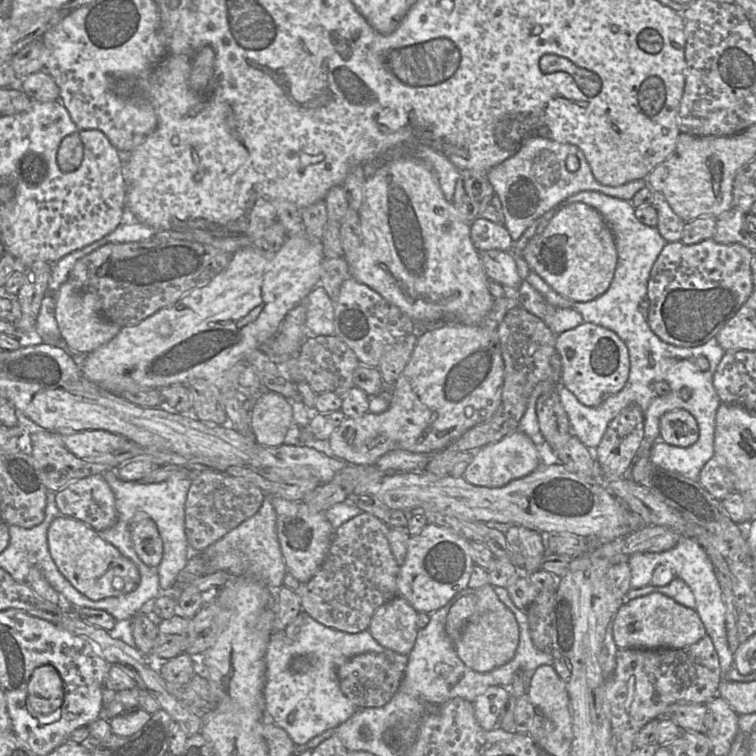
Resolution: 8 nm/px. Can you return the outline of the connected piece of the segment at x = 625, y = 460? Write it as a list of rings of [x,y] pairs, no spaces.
[[[629,404],[609,423],[594,450],[594,460],[608,480],[629,474],[643,439],[644,412],[638,404]]]

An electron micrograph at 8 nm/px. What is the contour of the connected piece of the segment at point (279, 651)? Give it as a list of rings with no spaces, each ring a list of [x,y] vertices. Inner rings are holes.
[[[305,613],[303,624],[297,637],[289,640],[283,634],[271,637],[265,653],[265,686],[263,689],[264,708],[267,719],[282,728],[289,735],[296,746],[303,746],[313,737],[320,735],[328,729],[335,728],[350,718],[358,709],[341,691],[337,676],[338,668],[350,658],[364,653],[384,654],[390,661],[406,668],[408,656],[398,654],[381,646],[372,635],[363,630],[358,633],[348,633],[327,627]],[[297,656],[307,656],[309,669],[298,673],[291,669],[291,662]],[[290,713],[295,714],[292,723],[287,721]]]

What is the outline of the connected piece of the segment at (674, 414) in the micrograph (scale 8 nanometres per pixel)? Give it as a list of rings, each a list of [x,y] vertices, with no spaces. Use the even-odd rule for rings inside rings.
[[[675,409],[660,418],[660,440],[677,447],[689,447],[699,437],[696,419],[684,409]]]

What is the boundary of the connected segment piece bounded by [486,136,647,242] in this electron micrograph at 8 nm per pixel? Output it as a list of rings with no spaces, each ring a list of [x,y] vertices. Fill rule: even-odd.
[[[539,136],[526,139],[511,157],[491,168],[486,174],[494,194],[500,199],[504,226],[514,242],[534,220],[578,192],[595,191],[631,201],[633,196],[647,185],[647,178],[633,180],[617,187],[603,185],[595,179],[583,152],[577,146]],[[568,155],[577,157],[577,170],[567,169]]]

